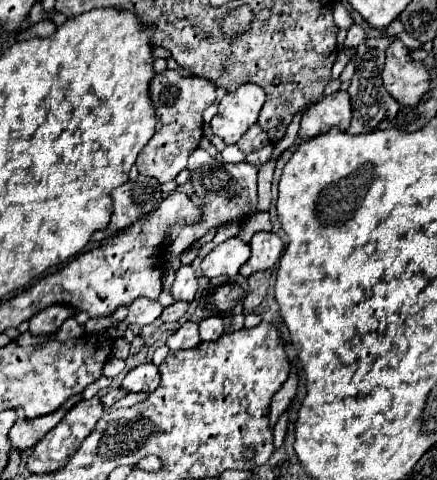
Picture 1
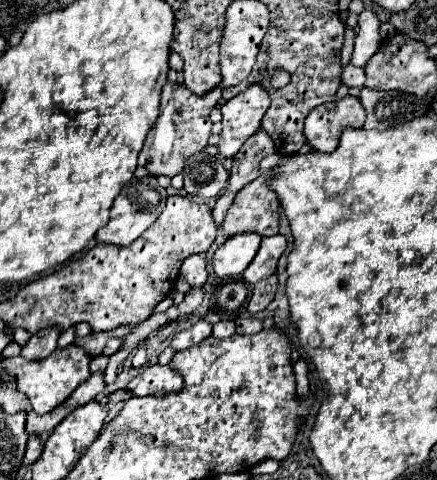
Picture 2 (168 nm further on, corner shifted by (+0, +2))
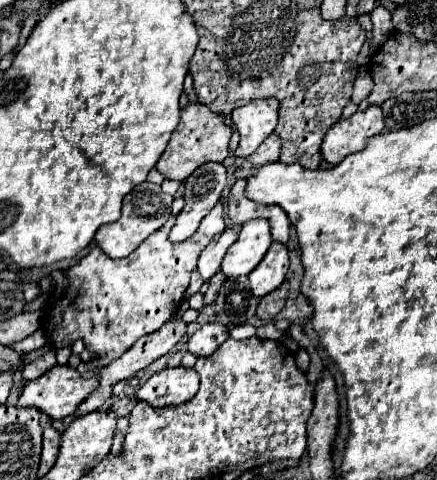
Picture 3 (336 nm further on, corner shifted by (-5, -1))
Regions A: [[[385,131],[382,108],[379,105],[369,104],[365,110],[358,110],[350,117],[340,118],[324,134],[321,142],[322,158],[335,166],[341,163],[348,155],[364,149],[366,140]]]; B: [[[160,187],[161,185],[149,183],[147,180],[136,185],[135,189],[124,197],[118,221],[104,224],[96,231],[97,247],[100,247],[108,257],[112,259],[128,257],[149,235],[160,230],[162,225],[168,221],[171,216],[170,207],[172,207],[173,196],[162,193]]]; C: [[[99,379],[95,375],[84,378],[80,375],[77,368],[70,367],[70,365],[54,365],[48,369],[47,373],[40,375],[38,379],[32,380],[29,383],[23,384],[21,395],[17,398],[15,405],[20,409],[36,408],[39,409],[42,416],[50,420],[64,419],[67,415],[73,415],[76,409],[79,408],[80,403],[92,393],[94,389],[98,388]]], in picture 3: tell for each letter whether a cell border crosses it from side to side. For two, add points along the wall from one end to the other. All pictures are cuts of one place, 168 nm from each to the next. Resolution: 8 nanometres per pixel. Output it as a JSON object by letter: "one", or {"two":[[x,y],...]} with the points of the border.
{"A":"one","B":"one","C":"one"}

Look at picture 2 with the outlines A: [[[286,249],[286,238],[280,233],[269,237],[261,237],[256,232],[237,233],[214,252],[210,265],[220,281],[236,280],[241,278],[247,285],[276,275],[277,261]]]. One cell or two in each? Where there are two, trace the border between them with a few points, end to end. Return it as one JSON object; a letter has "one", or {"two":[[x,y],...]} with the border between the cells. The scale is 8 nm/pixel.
{"A":{"two":[[262,237],[256,253],[243,270],[241,277]]}}

